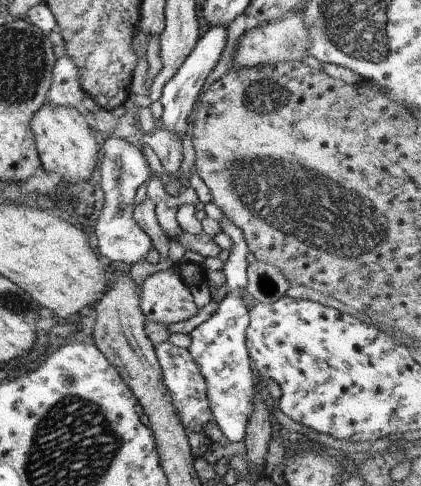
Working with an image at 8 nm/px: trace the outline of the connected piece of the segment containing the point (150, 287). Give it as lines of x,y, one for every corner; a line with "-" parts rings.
173,268
148,276
139,299
146,320
174,324
196,315
198,309
186,286

